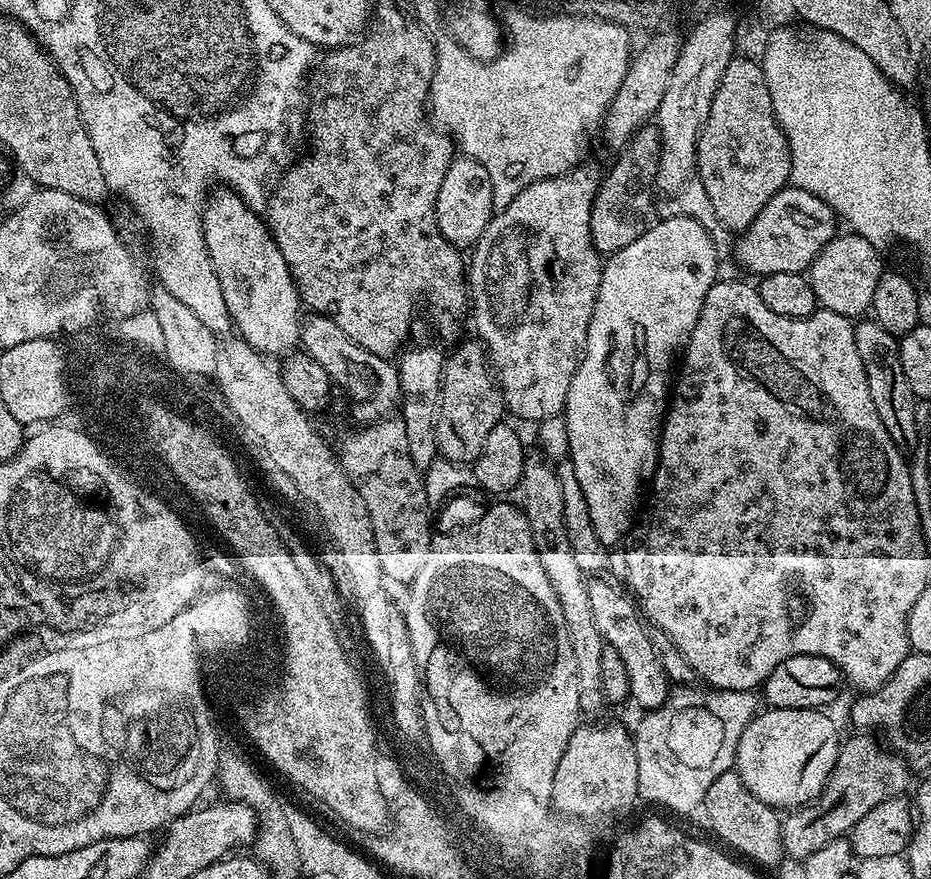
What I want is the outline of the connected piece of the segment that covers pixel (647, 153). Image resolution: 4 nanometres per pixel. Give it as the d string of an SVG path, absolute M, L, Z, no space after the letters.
M654 126L639 128L632 135L632 141L625 148L619 149L612 169L601 179L600 187L592 203L590 234L601 254L611 254L630 246L641 236L646 227L644 219L652 208L652 196L640 180L655 181L658 157L660 154L660 132Z

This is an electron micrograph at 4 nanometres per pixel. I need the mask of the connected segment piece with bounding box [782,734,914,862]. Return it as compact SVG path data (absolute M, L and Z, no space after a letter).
M852 735L856 736L849 740L847 737L841 743L834 770L815 801L783 817L784 851L789 857L793 856L796 862L804 861L810 854L814 854L814 850L822 850L826 842L847 837L852 827L862 822L862 818L866 818L874 806L895 796L904 796L907 788L913 787L913 769L908 767L908 763L897 752L881 743L875 735Z

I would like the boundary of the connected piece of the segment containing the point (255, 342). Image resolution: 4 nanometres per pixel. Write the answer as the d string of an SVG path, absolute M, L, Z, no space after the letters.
M231 188L217 189L207 197L202 209L202 230L222 307L231 327L240 331L239 339L265 357L283 357L301 343L300 292L261 215Z

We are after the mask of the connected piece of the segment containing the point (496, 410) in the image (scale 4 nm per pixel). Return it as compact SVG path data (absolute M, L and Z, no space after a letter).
M479 339L460 344L444 361L444 381L436 411L436 451L450 463L471 465L482 454L482 446L490 430L501 423L505 415L504 395L488 362Z

